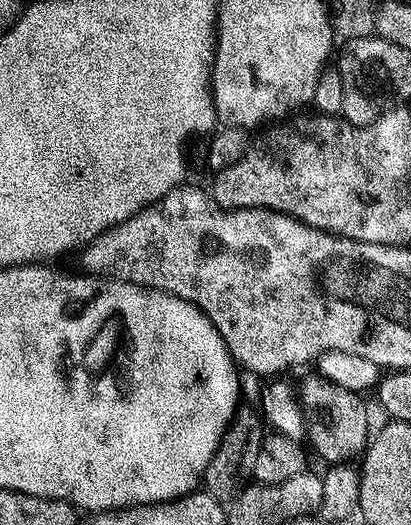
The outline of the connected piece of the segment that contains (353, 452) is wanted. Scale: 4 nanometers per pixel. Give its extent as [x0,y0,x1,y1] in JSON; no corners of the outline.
[298,376,369,464]

